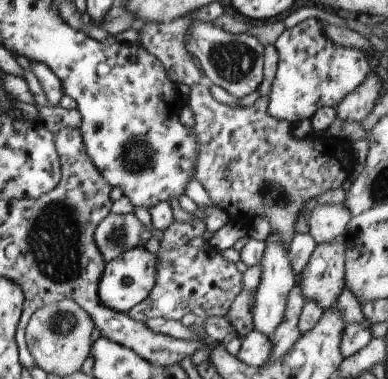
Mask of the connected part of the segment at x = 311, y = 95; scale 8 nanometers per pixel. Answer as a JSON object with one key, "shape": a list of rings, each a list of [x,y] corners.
{"shape":[[[309,17],[291,29],[285,29],[275,41],[278,67],[267,98],[267,114],[292,124],[310,119],[319,108],[335,107],[353,92],[371,71],[367,53],[339,46],[325,34],[324,22]]]}

